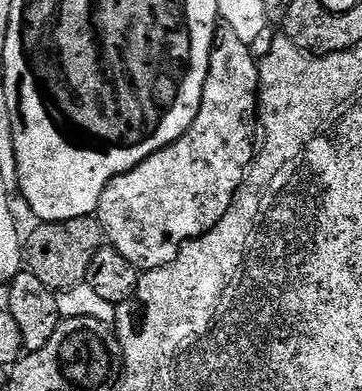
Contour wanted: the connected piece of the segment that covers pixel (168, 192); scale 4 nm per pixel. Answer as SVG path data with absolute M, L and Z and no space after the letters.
M222 25L217 28L217 39L213 51L210 52L210 64L208 65L208 77L204 81L204 93L200 101L200 113L196 113L196 121L192 121L190 128L182 134L178 140L172 145L168 145L164 149L160 149L154 155L141 163L138 167L133 167L131 171L125 171L123 175L117 175L111 183L104 189L104 193L98 202L98 210L96 218L102 225L102 233L105 242L113 247L116 253L120 253L120 257L124 257L124 261L128 261L140 273L151 271L152 269L160 269L164 265L168 265L178 255L178 251L184 244L190 242L191 239L199 239L201 235L206 235L218 224L220 217L224 217L224 213L228 209L228 205L232 205L232 197L240 189L242 182L246 180L246 173L250 169L251 163L254 161L256 154L256 120L259 118L258 110L258 64L259 60L254 59L251 44L240 41L240 37L236 37L236 32L231 27Z

